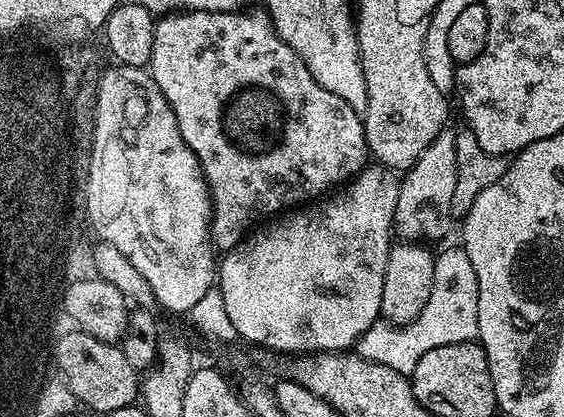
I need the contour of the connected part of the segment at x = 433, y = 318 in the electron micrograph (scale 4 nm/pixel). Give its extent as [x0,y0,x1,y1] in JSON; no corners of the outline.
[359,248,479,375]

